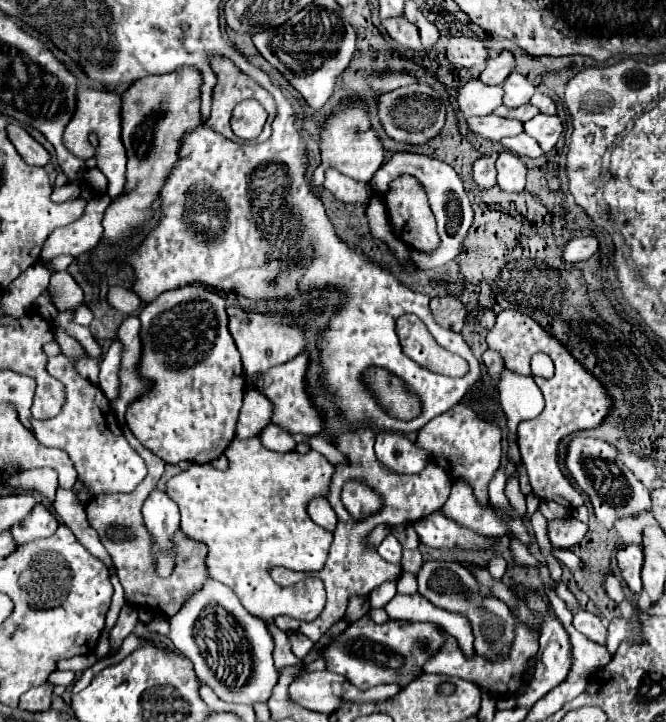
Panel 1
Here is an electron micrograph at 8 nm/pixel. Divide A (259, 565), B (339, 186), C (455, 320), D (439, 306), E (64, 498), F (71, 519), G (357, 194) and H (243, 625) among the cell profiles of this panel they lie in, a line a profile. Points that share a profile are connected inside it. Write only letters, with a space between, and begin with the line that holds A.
A
B G
C D
E F
H

